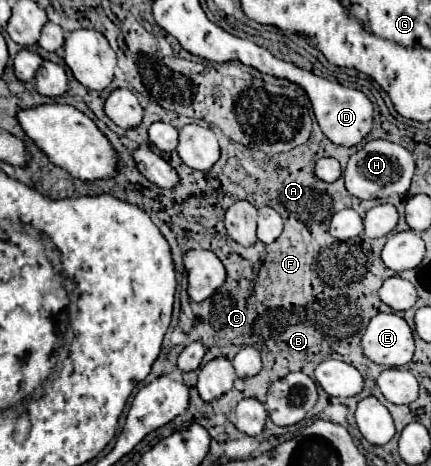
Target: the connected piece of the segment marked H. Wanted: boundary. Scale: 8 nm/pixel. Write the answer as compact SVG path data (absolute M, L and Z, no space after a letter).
M382 139L368 141L358 153L350 157L344 171L346 189L358 199L386 199L390 195L404 195L410 189L412 175L414 175L412 155L402 145Z

